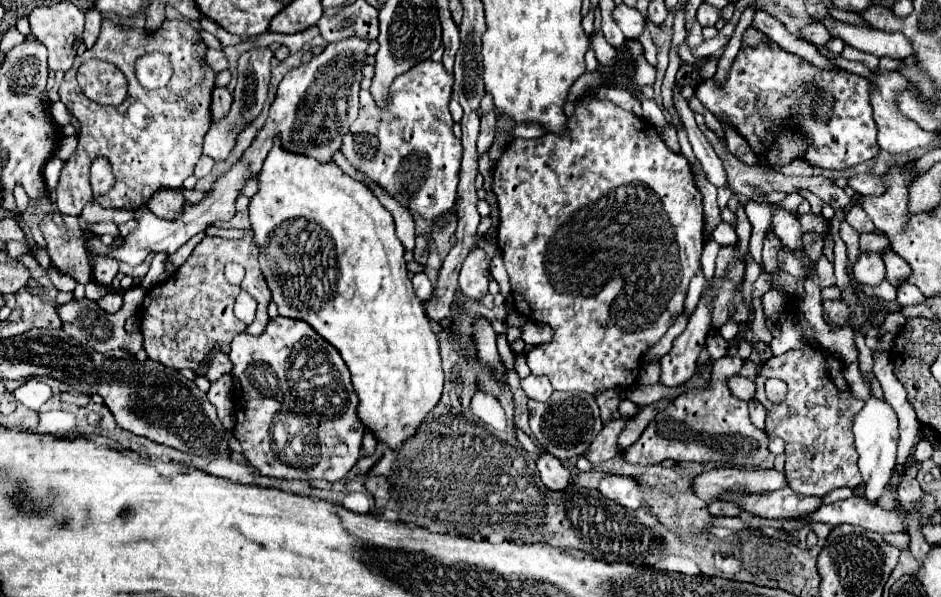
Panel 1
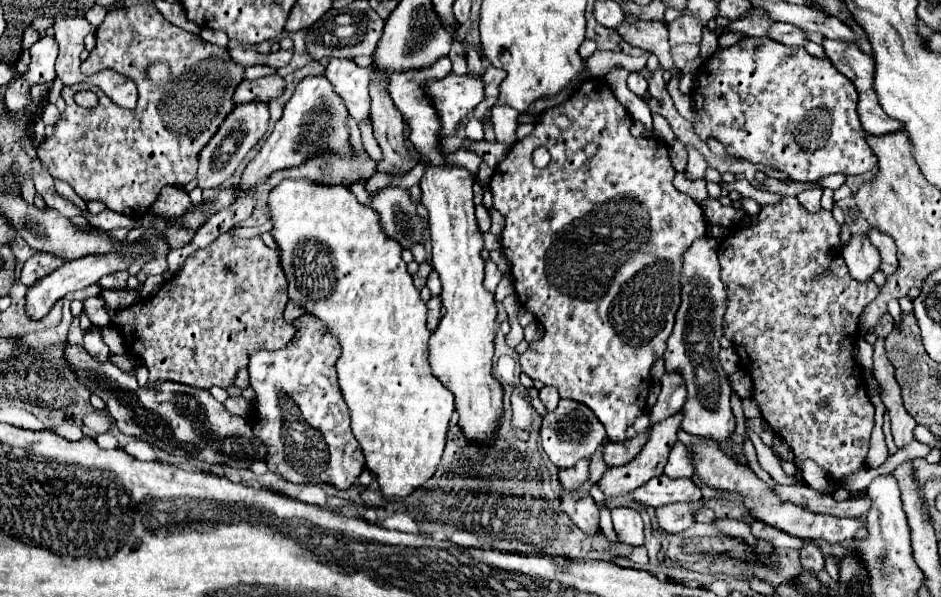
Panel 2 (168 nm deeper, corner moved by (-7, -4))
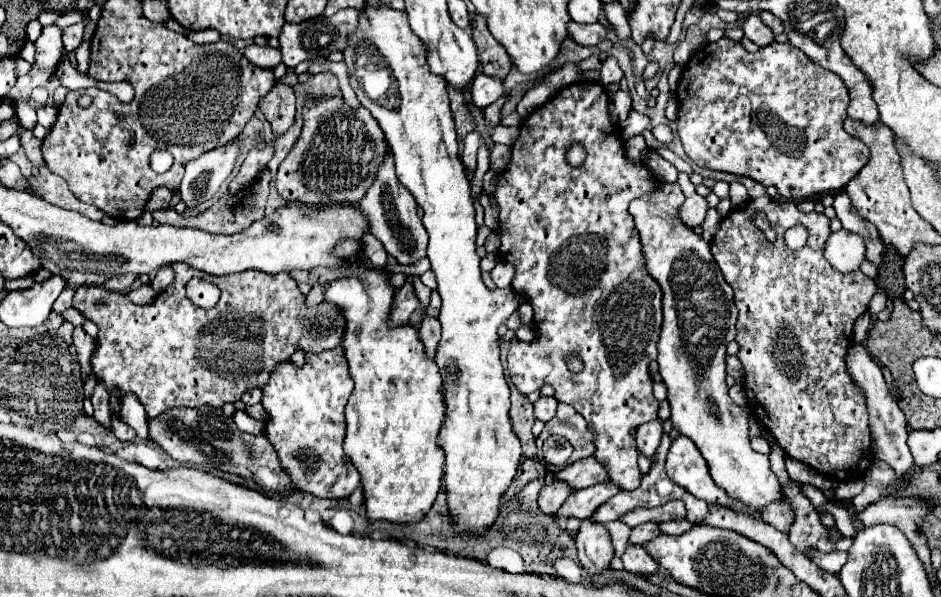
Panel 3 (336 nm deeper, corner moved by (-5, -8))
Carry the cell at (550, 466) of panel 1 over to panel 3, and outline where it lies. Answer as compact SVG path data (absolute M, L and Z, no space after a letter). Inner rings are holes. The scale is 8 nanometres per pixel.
M584 520L576 536L576 548L578 560L588 576L596 576L610 568L610 562L614 558L614 546L610 540L610 532L602 524Z

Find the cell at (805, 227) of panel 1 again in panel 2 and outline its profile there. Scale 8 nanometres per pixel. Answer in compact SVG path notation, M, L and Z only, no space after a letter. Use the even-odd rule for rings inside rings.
M784 198L780 204L776 206L764 206L758 218L758 224L734 224L728 232L728 236L722 240L720 244L720 266L722 266L722 282L726 286L728 292L728 306L726 306L726 314L724 314L724 336L730 338L734 342L734 348L740 356L742 368L746 370L746 374L750 374L752 378L752 398L758 402L762 418L768 422L768 426L772 426L780 438L792 448L794 456L798 462L804 460L814 460L818 466L822 466L830 478L834 482L844 480L850 474L856 474L860 470L866 468L866 454L868 454L868 442L870 442L870 432L874 426L874 406L868 400L866 394L866 386L864 386L864 376L862 376L862 368L858 366L858 362L854 360L854 346L856 346L856 338L858 338L858 316L860 312L866 308L868 302L872 302L878 296L878 288L872 280L866 282L858 282L852 280L852 276L848 274L848 268L844 264L844 260L836 254L832 254L832 250L836 250L840 246L840 226L834 220L832 212L828 210L820 210L816 214L808 212L796 198Z

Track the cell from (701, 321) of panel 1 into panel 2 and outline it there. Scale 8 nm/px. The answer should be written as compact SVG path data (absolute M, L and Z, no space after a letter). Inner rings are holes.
M664 372L662 376L662 392L650 412L650 424L656 424L672 414L676 414L686 400L686 388L684 378L680 378L678 372Z

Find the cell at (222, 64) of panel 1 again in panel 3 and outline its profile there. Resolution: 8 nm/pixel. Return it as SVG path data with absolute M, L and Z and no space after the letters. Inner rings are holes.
M248 46L244 50L244 56L256 64L256 66L262 66L262 68L274 68L276 64L282 62L282 54L276 50L276 48L270 48L270 46Z

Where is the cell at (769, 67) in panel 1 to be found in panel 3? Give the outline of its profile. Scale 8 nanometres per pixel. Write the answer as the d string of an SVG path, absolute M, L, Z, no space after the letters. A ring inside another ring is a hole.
M722 38L708 42L684 66L676 88L678 138L684 152L700 168L748 176L762 186L776 186L786 200L808 200L824 192L842 190L868 162L868 146L850 136L842 124L848 116L848 90L842 80L814 64L804 52L790 44L768 44L756 54L746 52L740 42Z

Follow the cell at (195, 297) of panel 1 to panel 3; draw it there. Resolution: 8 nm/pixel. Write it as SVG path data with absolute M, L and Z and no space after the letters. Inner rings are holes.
M174 262L170 268L174 270L174 282L164 292L160 292L152 304L146 306L136 306L126 294L110 292L102 286L80 286L72 298L72 306L98 326L96 348L90 358L94 378L106 384L108 394L118 390L118 402L122 402L126 394L134 394L144 406L148 420L158 418L162 412L174 406L222 408L228 402L234 404L242 398L246 388L264 388L270 372L274 372L282 360L290 360L298 348L304 352L324 352L342 346L346 318L342 318L342 312L338 312L336 304L320 302L312 308L306 306L306 296L288 274L264 274L258 270L246 270L240 274L210 276L182 262ZM190 278L214 282L222 292L220 302L210 310L192 304L184 290ZM100 298L106 298L108 304L96 306L96 300Z

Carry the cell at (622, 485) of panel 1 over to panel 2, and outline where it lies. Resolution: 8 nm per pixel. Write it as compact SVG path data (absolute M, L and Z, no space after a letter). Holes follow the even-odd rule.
M614 506L612 508L612 522L614 522L614 530L622 542L626 542L630 546L644 544L642 518L640 518L638 510L628 508L628 506Z

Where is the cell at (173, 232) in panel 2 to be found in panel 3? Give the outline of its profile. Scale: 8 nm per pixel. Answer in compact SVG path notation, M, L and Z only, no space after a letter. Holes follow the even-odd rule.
M264 168L264 170L260 170L260 174L254 178L254 182L250 186L246 186L244 190L240 190L236 194L224 194L212 208L208 208L204 214L200 214L196 218L182 218L180 214L176 214L174 208L157 210L152 213L152 216L159 224L200 228L200 230L206 230L210 234L236 234L236 232L242 232L254 220L260 220L264 216L266 198L268 198L268 192L270 192L268 182L270 182L270 172L268 172L268 168Z

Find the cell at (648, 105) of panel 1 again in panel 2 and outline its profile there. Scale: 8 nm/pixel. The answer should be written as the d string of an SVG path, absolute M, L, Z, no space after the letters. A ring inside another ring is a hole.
M634 70L634 72L628 74L628 88L630 88L636 96L644 98L644 92L648 90L648 82L646 82L646 78L644 78L638 70Z

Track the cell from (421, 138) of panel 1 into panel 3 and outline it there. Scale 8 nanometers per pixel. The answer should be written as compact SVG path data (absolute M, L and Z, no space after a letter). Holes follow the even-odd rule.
M478 74L472 88L470 88L470 100L474 102L474 106L478 108L486 108L492 102L496 102L498 98L504 96L504 80L486 76L486 74Z

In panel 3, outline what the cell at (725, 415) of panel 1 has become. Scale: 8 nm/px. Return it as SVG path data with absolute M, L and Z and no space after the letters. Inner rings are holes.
M602 482L590 488L582 488L578 492L572 492L566 498L566 504L562 504L562 508L558 508L556 518L590 518L594 514L594 510L604 504L610 496L614 496L618 492L618 488L610 482Z

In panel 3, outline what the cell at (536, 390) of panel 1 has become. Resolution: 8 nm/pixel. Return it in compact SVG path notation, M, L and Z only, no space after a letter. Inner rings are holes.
M540 396L536 402L534 402L534 416L536 420L542 420L542 422L548 422L554 412L556 412L556 406L558 402L554 398L548 398L548 396Z

